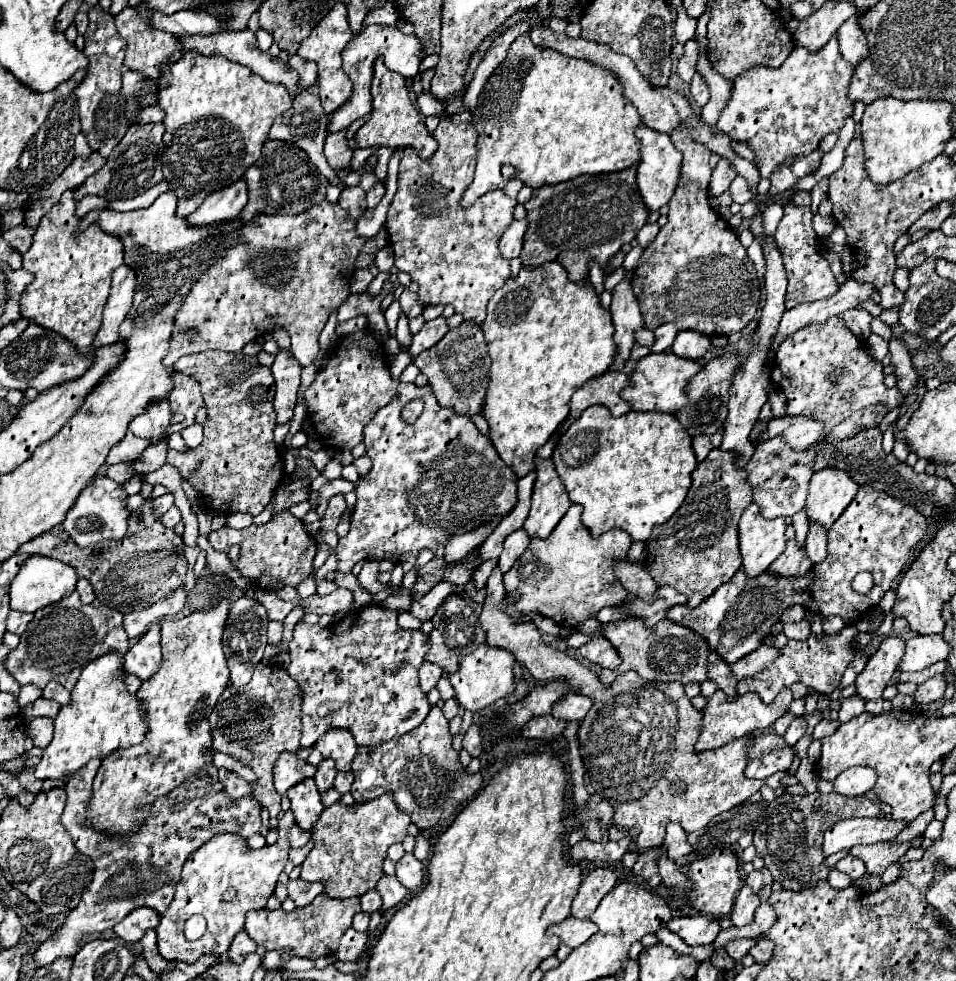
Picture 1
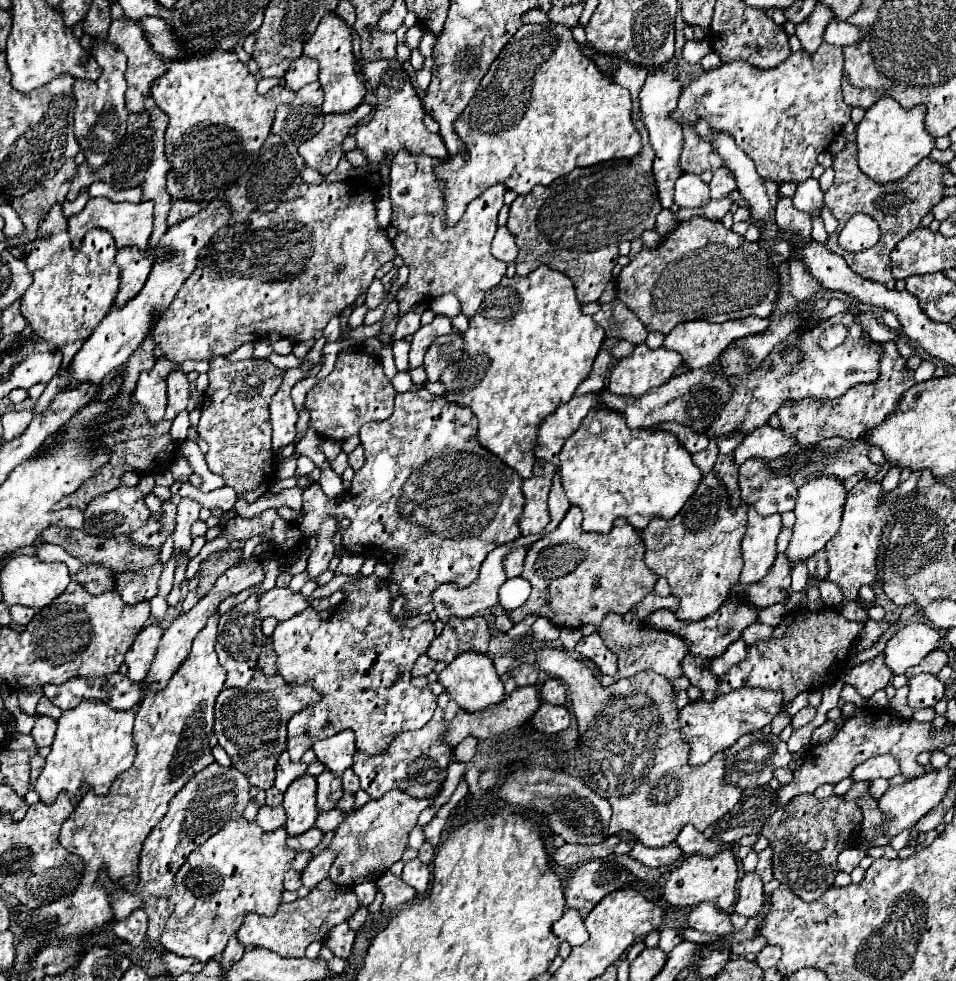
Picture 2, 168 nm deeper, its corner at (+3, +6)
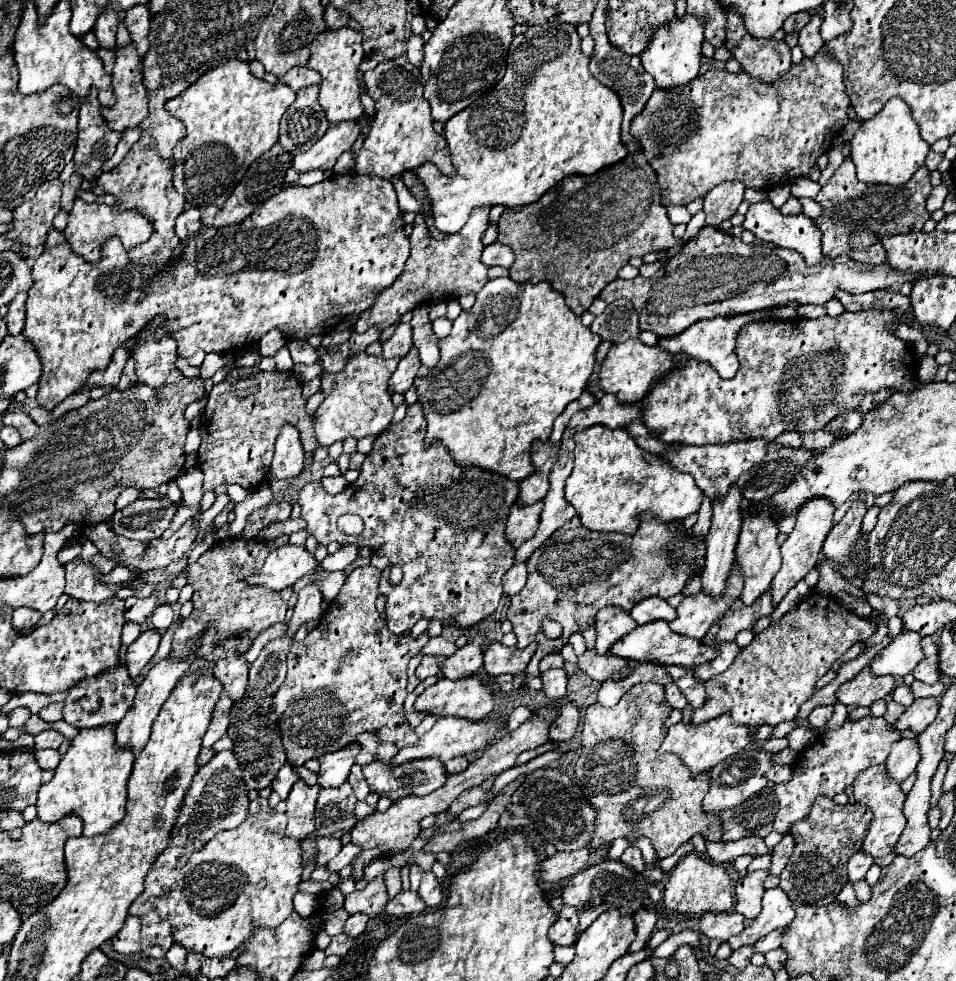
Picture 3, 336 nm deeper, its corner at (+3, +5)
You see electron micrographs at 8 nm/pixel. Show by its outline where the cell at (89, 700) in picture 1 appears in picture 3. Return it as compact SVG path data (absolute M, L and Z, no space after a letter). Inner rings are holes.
M112 726L78 730L70 740L68 750L62 754L60 766L54 770L50 782L38 790L38 818L44 822L56 822L64 814L76 812L84 820L84 834L96 836L110 830L124 818L126 782L134 764L134 752L116 746L116 734Z

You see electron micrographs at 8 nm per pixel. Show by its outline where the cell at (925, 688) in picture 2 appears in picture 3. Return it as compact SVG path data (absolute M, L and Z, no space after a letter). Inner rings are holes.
M934 696L916 698L912 702L912 706L908 706L906 712L898 718L894 728L896 730L914 730L920 734L928 724L934 722L936 706L938 706L938 698L934 698Z

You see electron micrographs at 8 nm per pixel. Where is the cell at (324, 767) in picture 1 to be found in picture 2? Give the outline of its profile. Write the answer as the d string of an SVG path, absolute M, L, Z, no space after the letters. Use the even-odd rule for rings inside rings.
M324 771L322 775L316 777L316 781L318 781L318 801L316 801L318 811L324 813L324 811L334 809L336 803L338 803L338 799L344 793L340 777L332 777L332 773Z

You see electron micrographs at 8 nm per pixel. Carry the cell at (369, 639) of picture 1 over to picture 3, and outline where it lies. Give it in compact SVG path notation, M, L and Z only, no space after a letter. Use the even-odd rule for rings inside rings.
M374 566L356 568L348 574L340 594L332 600L320 624L308 632L304 642L292 640L292 646L286 656L288 674L284 684L280 686L278 694L274 696L272 708L280 714L280 732L288 762L298 768L310 758L318 758L326 752L334 752L344 748L350 742L358 742L362 746L358 754L358 762L386 762L404 748L418 742L416 730L408 724L402 706L406 698L406 666L408 660L422 652L428 644L430 634L424 632L418 638L410 634L392 634L386 622L376 612L376 598L378 598L378 582L382 572Z

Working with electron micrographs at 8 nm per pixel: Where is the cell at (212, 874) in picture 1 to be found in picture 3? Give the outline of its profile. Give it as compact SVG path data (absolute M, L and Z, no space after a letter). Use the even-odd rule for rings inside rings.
M274 810L248 814L248 818L238 828L216 834L208 846L202 846L196 854L192 854L184 870L180 870L180 878L174 882L168 896L172 938L176 944L184 946L188 952L200 952L202 956L218 958L240 948L254 928L276 928L290 916L294 910L292 896L296 894L302 874L302 848L300 840L288 838L284 830L286 814L278 814Z

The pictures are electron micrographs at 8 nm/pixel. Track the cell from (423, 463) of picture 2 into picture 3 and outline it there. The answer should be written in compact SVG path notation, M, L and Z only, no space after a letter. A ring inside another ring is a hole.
M414 402L414 404L408 406L404 420L400 420L398 424L388 426L388 428L374 440L374 446L372 446L372 450L366 454L366 460L364 460L364 464L362 464L362 468L360 468L358 480L354 480L352 484L348 484L344 492L332 496L332 494L328 494L328 492L322 488L320 482L310 482L310 484L306 484L306 486L300 490L300 494L298 494L298 504L302 506L302 518L304 518L306 524L308 524L308 526L306 526L306 532L308 532L310 536L314 536L320 544L326 546L326 544L330 544L330 542L336 540L336 542L340 542L340 544L354 544L354 546L358 546L358 548L360 548L360 546L368 546L368 548L374 550L374 552L378 552L378 550L382 548L382 554L390 558L392 566L400 566L400 568L402 568L404 576L402 576L400 584L396 584L396 586L390 584L390 568L386 568L386 570L382 572L382 580L380 580L380 594L386 596L386 624L388 624L388 628L390 628L394 634L404 634L404 632L406 632L408 628L412 628L422 616L428 618L428 620L430 620L430 618L442 620L444 616L454 616L454 620L456 620L456 624L458 624L460 628L476 626L480 620L484 620L486 616L490 616L490 614L496 610L498 600L500 600L500 596L502 596L502 574L512 566L512 558L514 558L514 550L516 550L516 548L512 546L512 542L508 542L508 540L504 538L504 530L506 530L508 510L510 510L510 506L512 506L512 504L516 502L516 498L518 498L518 490L520 490L518 484L516 484L514 480L502 476L502 474L492 472L492 470L484 470L484 468L476 468L476 466L460 466L460 464L448 454L448 450L446 450L446 446L444 446L442 442L430 442L430 444L426 444L426 442L424 442L424 430L426 430L424 410L420 410L420 402ZM342 514L358 514L358 516L364 520L364 532L358 534L358 536L348 536L348 534L340 532L340 530L336 528L336 520L338 520Z

